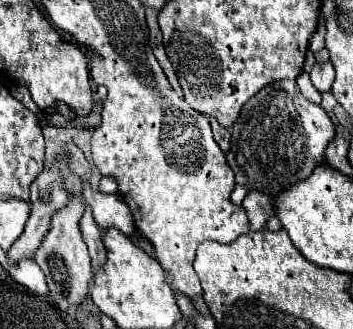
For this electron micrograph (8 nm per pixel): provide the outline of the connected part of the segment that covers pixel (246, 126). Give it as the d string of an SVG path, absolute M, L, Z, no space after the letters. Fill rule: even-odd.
M276 81L258 91L242 107L232 127L232 141L226 157L238 185L248 191L280 195L324 163L326 145L330 145L334 137L336 129L328 113L320 105L306 101L296 81Z

